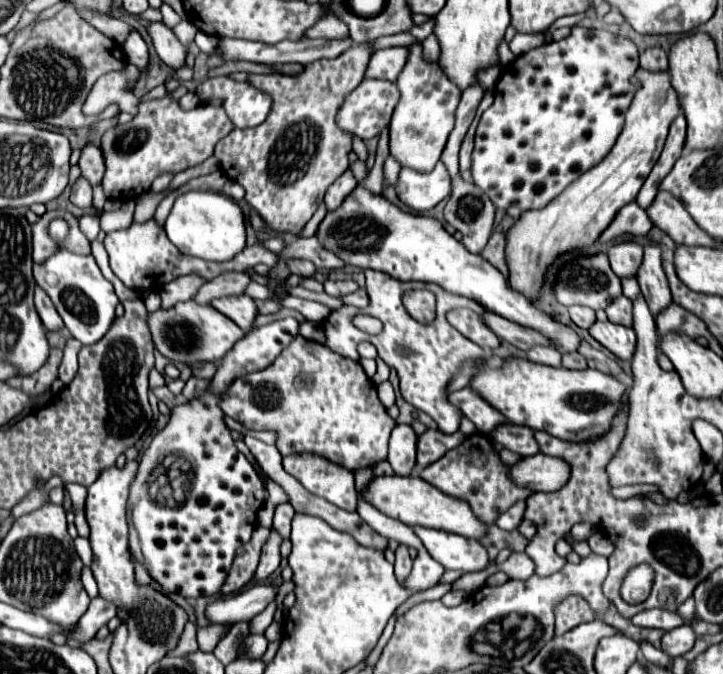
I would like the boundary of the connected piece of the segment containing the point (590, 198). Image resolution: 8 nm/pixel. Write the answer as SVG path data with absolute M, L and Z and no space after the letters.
M638 68L634 80L640 84L640 88L636 90L626 112L626 124L622 134L618 136L618 142L614 144L614 150L610 150L610 154L600 164L574 180L546 208L524 212L522 218L508 230L508 282L514 290L522 292L532 302L536 300L542 286L546 266L552 264L554 258L566 250L584 248L596 242L600 234L610 226L618 210L636 200L638 190L642 188L654 162L658 160L658 154L662 154L668 128L680 114L680 104L670 84L670 74Z

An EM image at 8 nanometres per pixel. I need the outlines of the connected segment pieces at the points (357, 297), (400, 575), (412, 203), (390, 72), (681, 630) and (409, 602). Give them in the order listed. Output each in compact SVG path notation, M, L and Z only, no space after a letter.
M360 288L360 290L354 292L354 294L344 296L342 300L344 300L346 304L350 304L350 306L358 306L358 308L366 308L366 306L368 306L368 294L366 294L364 288Z
M400 544L396 548L396 564L394 566L396 566L396 578L402 582L412 570L412 558L408 554L408 546L406 544Z
M438 162L436 168L426 174L402 168L396 182L398 198L418 212L432 210L438 202L450 196L450 190L450 174L446 174L446 166L442 166L442 162Z
M384 48L372 54L364 78L378 78L396 82L400 70L406 64L406 48Z
M682 624L670 632L664 634L662 638L662 650L670 656L670 658L676 658L676 656L682 656L686 654L688 650L692 650L696 642L696 634L692 630L690 624Z
M452 583L439 584L423 592L416 593L416 595L412 595L402 605L400 605L394 614L399 617L419 603L424 601L440 600L451 590L451 587Z

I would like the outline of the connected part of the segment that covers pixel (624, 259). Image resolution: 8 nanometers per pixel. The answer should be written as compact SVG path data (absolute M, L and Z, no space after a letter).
M634 240L614 244L608 250L608 258L610 258L612 270L620 278L624 278L624 276L636 276L640 264L642 264L642 246L638 242L634 242Z

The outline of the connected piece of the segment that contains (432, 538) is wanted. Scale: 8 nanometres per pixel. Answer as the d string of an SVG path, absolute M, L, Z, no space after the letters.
M414 526L414 532L422 540L428 554L446 568L478 572L484 570L488 564L488 554L478 540L422 526Z

